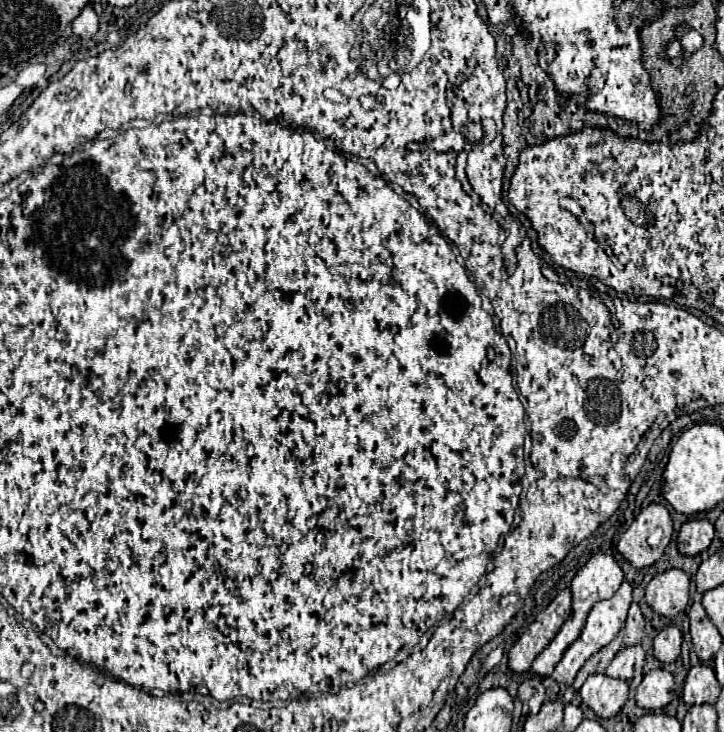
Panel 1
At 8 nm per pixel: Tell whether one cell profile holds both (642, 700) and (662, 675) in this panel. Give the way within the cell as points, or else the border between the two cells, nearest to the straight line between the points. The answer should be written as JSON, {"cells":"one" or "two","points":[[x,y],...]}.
{"cells":"one","points":[[650,685]]}

